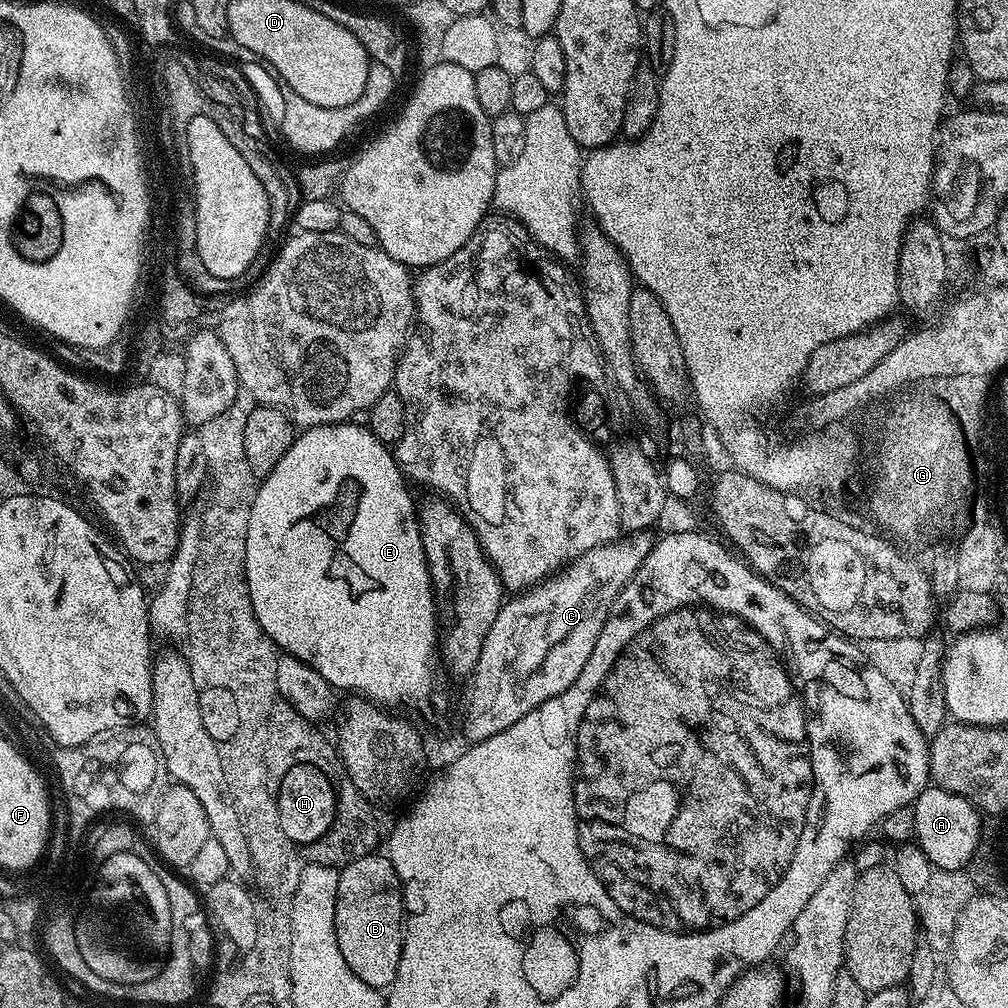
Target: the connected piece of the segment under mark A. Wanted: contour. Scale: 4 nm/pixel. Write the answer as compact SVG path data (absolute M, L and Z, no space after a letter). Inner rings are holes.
M929 786L916 797L911 805L916 827L915 843L925 852L933 869L944 874L967 869L968 852L976 845L976 818L979 811L966 798L946 790Z

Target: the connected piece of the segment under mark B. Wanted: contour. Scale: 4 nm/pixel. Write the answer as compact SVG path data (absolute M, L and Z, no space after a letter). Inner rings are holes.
M373 854L350 862L345 868L339 869L338 894L334 906L334 926L338 938L338 950L342 950L342 958L346 958L346 966L366 982L366 986L387 990L398 974L398 962L402 958L404 945L404 893L402 882L389 862L387 855Z

